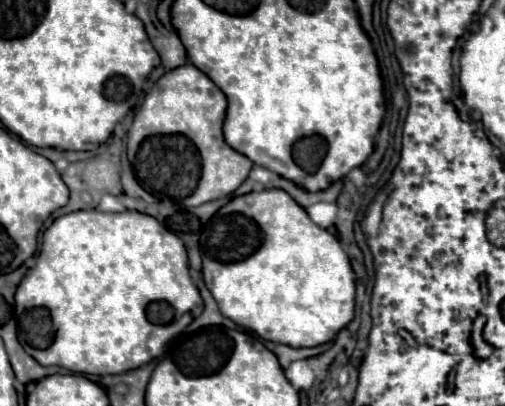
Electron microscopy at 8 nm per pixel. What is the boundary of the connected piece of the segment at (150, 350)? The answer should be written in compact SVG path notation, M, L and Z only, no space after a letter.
M74 211L58 217L44 231L38 261L24 275L16 291L18 339L24 351L40 365L56 365L88 375L124 373L163 356L164 347L168 348L172 339L184 333L202 309L202 297L188 273L184 243L154 217L138 211Z

